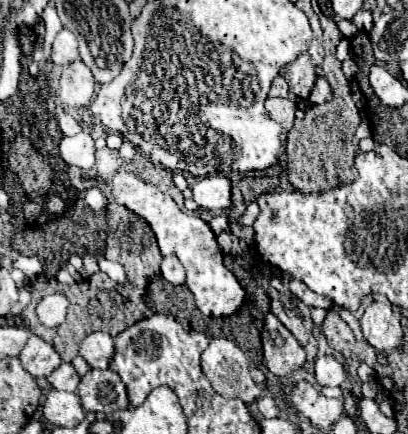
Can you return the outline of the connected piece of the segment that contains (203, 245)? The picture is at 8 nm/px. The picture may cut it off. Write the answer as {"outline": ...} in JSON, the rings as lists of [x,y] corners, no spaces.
{"outline":[[[122,159],[119,169],[113,171],[111,181],[107,181],[107,183],[109,183],[110,189],[113,187],[113,197],[117,203],[125,205],[127,209],[137,213],[151,225],[151,229],[159,241],[161,255],[163,257],[177,255],[179,261],[183,261],[183,265],[187,269],[185,285],[195,295],[195,305],[201,309],[203,315],[227,317],[227,315],[233,315],[239,311],[247,293],[243,291],[243,287],[239,285],[235,275],[225,267],[224,254],[217,245],[215,233],[209,229],[209,225],[197,213],[191,213],[186,208],[185,211],[179,209],[179,205],[173,201],[173,197],[169,193],[161,193],[155,183],[143,179],[136,173],[129,173],[126,163]]]}

